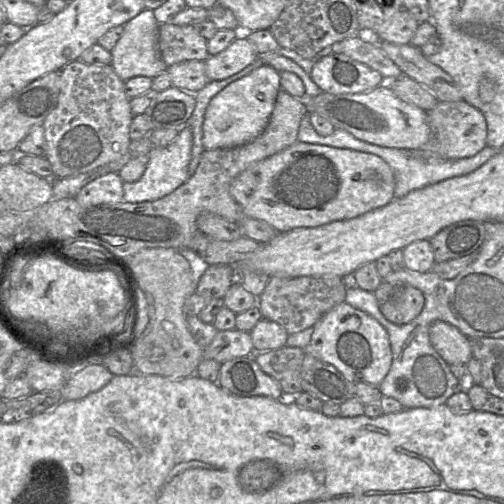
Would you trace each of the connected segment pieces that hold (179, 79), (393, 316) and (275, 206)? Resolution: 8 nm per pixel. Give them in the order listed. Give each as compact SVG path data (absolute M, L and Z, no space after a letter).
M188 60L169 66L166 70L172 86L183 91L197 93L211 82L206 75L204 61Z
M382 281L373 293L383 316L396 325L407 324L414 320L425 304L423 293L403 282Z
M296 141L284 150L251 164L230 185L230 194L246 217L263 220L278 233L349 220L383 207L394 199L395 177L380 157L356 150Z

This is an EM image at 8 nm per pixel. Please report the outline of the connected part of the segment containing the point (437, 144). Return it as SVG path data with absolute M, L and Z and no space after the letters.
M464 100L438 101L434 108L427 111L427 120L431 137L421 149L412 151L420 151L421 154L428 154L433 158L460 159L476 155L487 145L487 125L483 114Z

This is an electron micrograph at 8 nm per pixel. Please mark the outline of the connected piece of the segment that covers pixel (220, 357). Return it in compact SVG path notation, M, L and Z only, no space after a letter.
M237 329L218 331L212 342L204 349L203 358L220 364L252 354L253 342L249 332Z

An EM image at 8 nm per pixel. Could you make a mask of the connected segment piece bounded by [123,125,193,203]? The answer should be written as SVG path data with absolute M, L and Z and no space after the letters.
M187 125L177 138L166 147L154 147L148 154L148 163L141 178L135 182L123 183L124 202L155 201L163 198L185 183L189 177L189 164L193 145L193 133Z

